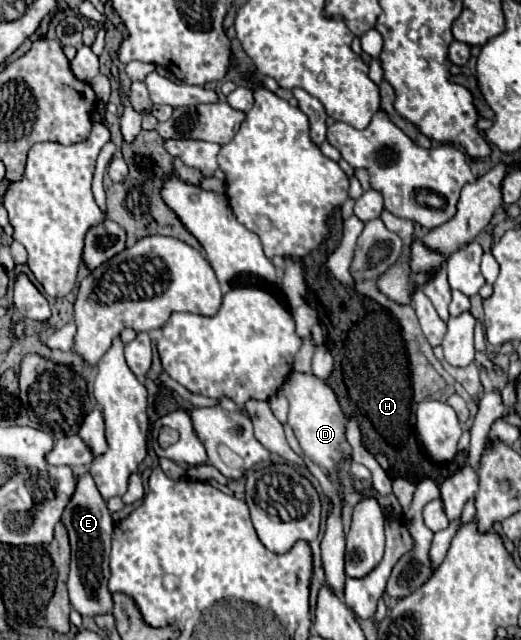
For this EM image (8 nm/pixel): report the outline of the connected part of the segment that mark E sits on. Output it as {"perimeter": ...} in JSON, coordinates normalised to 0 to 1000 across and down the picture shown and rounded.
{"perimeter":[[[173,738],[146,744],[146,769],[138,781],[123,794],[119,816],[134,838],[138,875],[134,875],[134,900],[131,900],[131,931],[134,944],[157,963],[184,963],[215,956],[215,928],[207,925],[207,869],[211,869],[211,838],[215,838],[215,806],[203,794],[203,781],[192,775],[180,747]]]}

